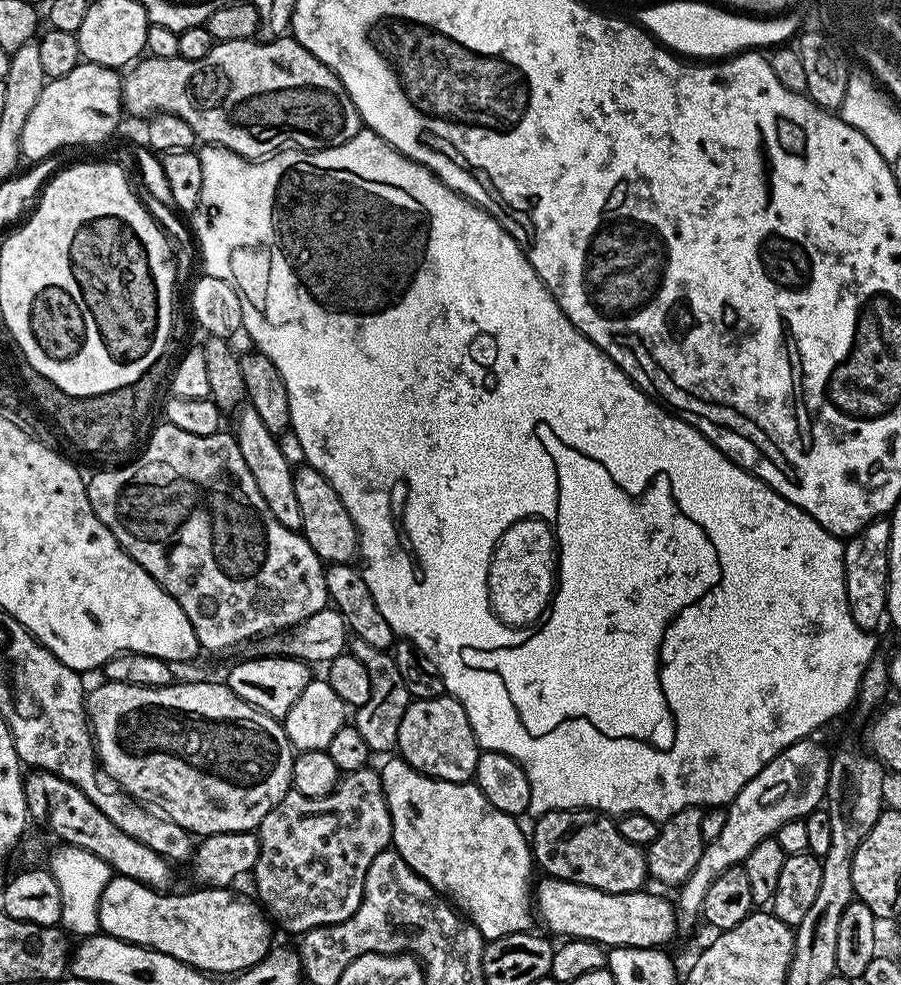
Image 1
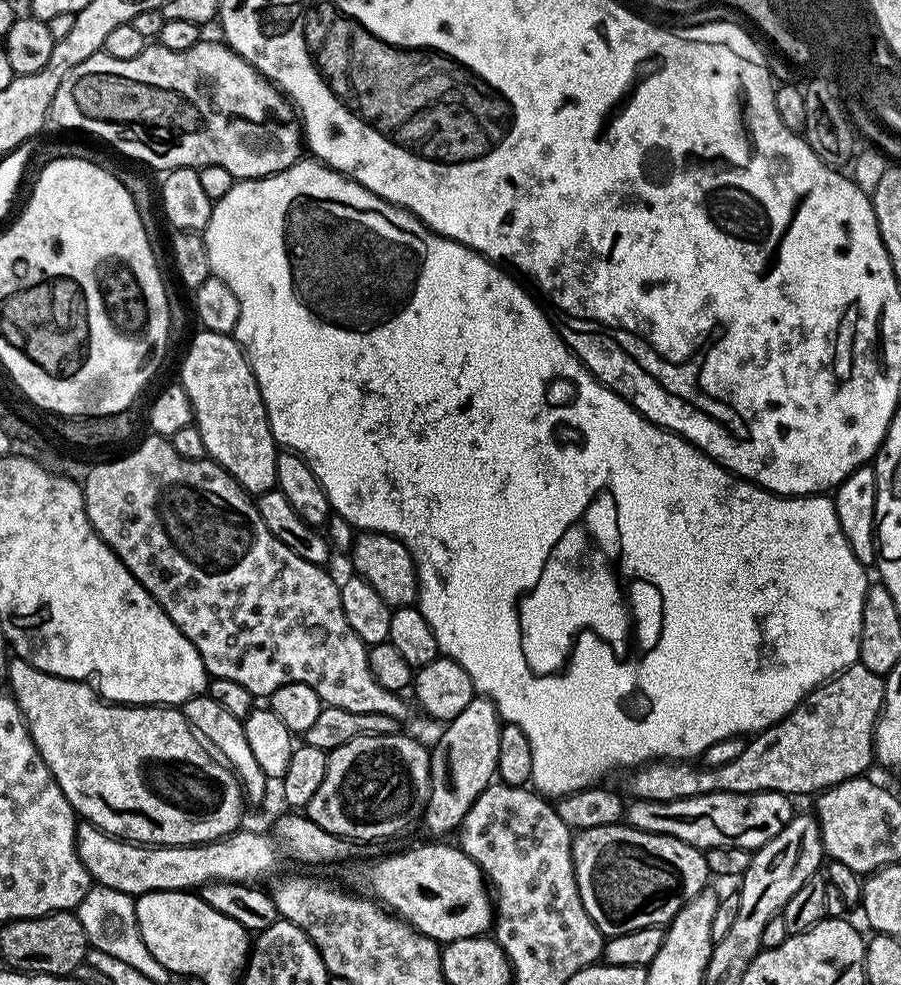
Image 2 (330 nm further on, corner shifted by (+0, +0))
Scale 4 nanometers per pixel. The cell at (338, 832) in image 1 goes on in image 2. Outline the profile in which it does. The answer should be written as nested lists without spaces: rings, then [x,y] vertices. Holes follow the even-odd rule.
[[[359,736],[328,753],[326,778],[318,786],[314,798],[310,798],[306,814],[322,830],[344,836],[347,840],[388,840],[400,836],[412,823],[424,814],[430,794],[430,752],[408,736]]]

